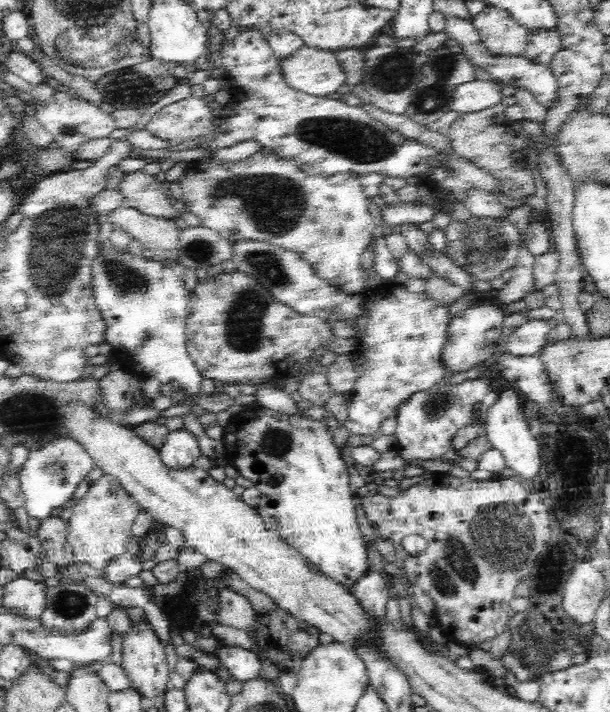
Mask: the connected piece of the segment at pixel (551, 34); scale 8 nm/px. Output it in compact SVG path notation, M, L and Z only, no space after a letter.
M538 29L531 31L524 58L533 64L549 66L552 57L560 51L560 33L554 29Z

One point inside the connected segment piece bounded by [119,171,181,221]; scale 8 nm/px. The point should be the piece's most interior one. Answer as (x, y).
(141, 191)

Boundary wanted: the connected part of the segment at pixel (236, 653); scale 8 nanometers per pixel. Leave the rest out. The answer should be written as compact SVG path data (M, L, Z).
M222 642L215 655L220 658L221 664L226 667L230 675L242 683L261 676L261 660L250 649L230 646Z

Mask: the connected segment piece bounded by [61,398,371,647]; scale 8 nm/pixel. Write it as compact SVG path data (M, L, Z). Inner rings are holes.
M75 398L64 402L64 408L61 410L61 426L70 438L84 446L92 457L94 467L102 468L104 475L116 478L120 486L133 496L140 508L152 516L155 525L178 528L186 538L187 547L193 548L210 561L220 563L224 568L232 569L252 589L268 595L279 609L315 627L321 633L330 634L334 641L351 647L354 647L354 642L371 628L366 612L363 612L358 600L347 588L329 580L328 576L321 575L304 556L285 544L275 531L265 527L257 509L248 506L230 486L216 481L208 471L193 466L186 469L167 468L159 449L138 436L132 427L118 424L110 418L100 417L94 407Z

